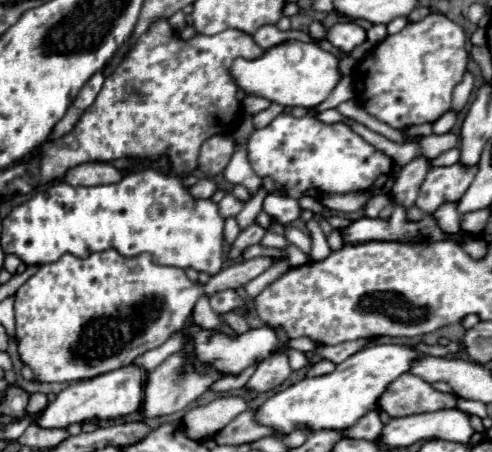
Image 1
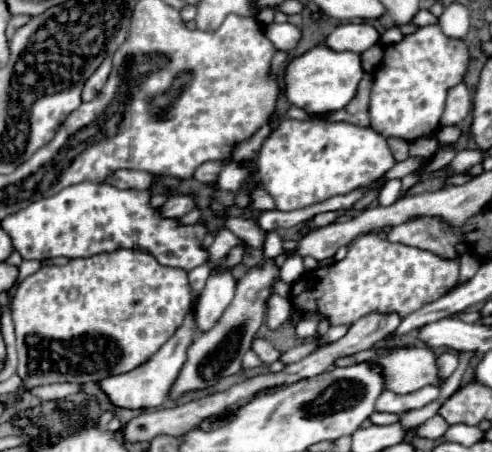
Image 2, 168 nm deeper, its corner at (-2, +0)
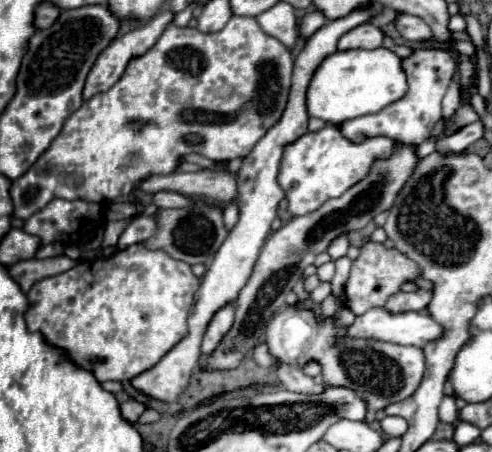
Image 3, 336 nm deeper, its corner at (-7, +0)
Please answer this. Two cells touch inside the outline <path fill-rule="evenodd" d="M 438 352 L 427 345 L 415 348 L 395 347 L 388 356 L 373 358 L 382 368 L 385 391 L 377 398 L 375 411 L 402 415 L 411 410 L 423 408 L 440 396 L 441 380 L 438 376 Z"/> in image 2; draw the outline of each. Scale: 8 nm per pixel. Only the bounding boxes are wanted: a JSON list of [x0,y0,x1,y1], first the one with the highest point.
[[373,345,441,396],[375,385,440,415]]

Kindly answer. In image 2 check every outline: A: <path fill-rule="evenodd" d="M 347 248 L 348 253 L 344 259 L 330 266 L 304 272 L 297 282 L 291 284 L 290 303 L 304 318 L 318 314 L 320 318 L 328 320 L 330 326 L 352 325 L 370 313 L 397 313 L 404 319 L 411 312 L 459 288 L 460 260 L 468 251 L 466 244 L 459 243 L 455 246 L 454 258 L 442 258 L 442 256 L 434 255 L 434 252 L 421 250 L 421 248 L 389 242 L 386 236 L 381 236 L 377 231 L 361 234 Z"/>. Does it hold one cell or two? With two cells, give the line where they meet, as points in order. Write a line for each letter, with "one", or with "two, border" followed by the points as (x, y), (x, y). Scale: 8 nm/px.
A: one

